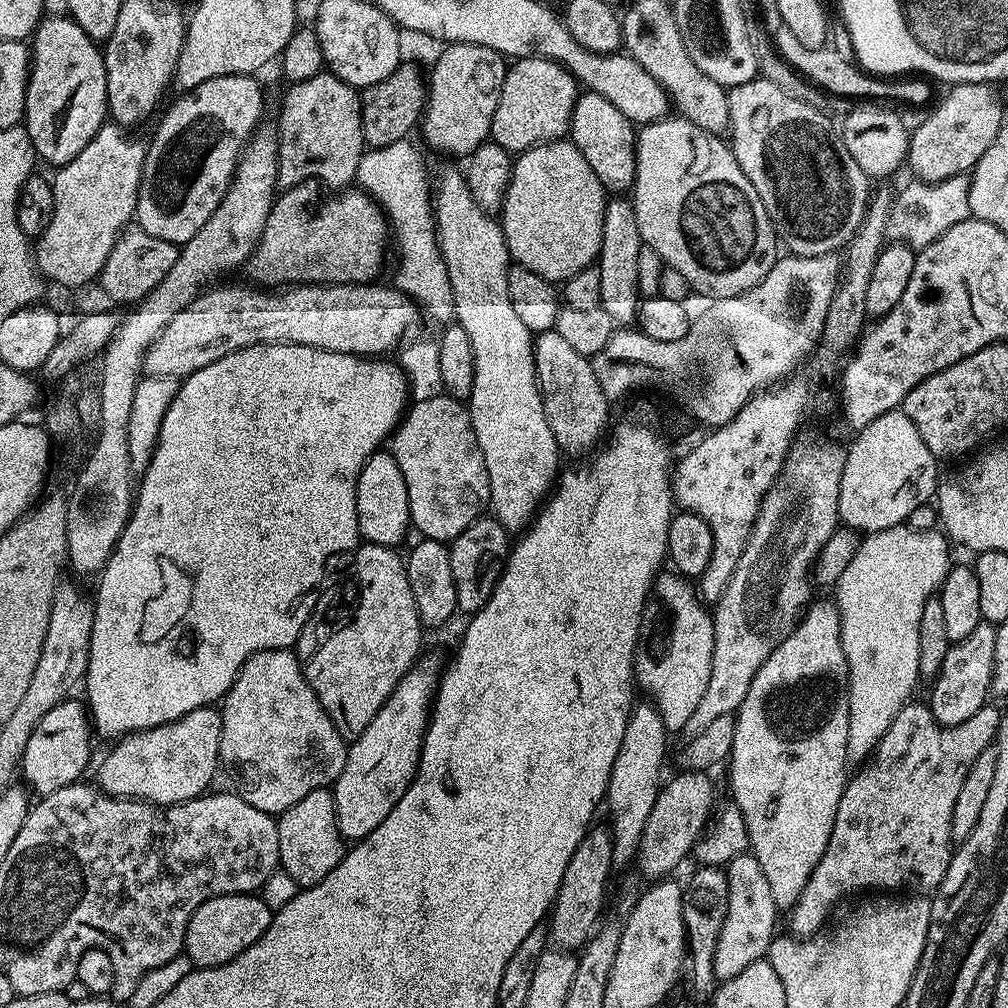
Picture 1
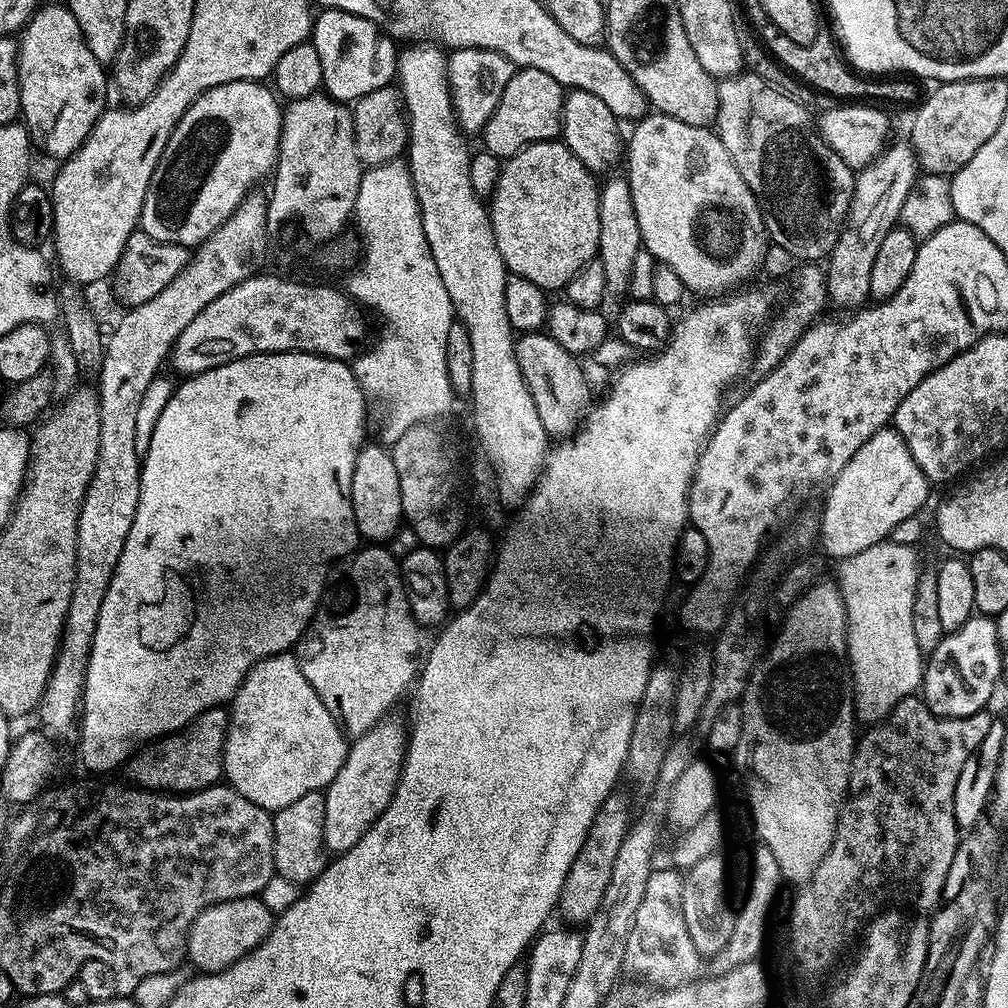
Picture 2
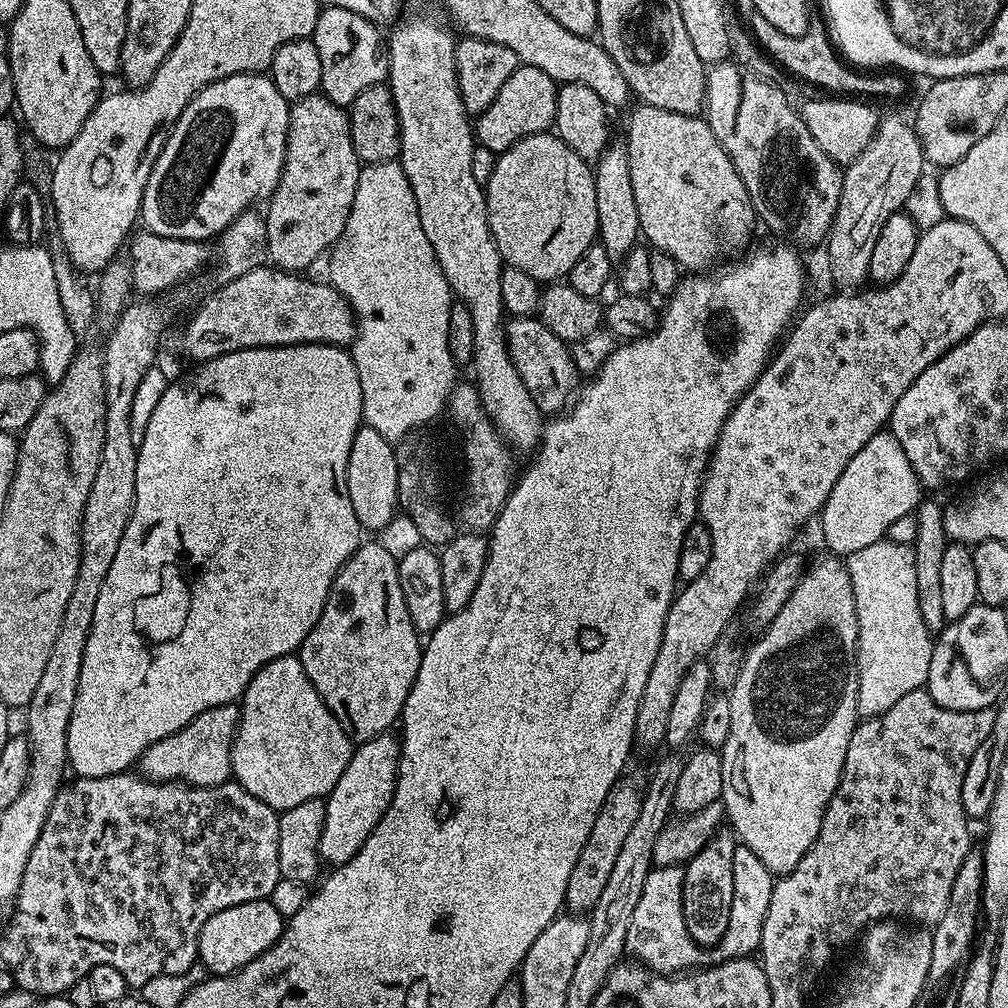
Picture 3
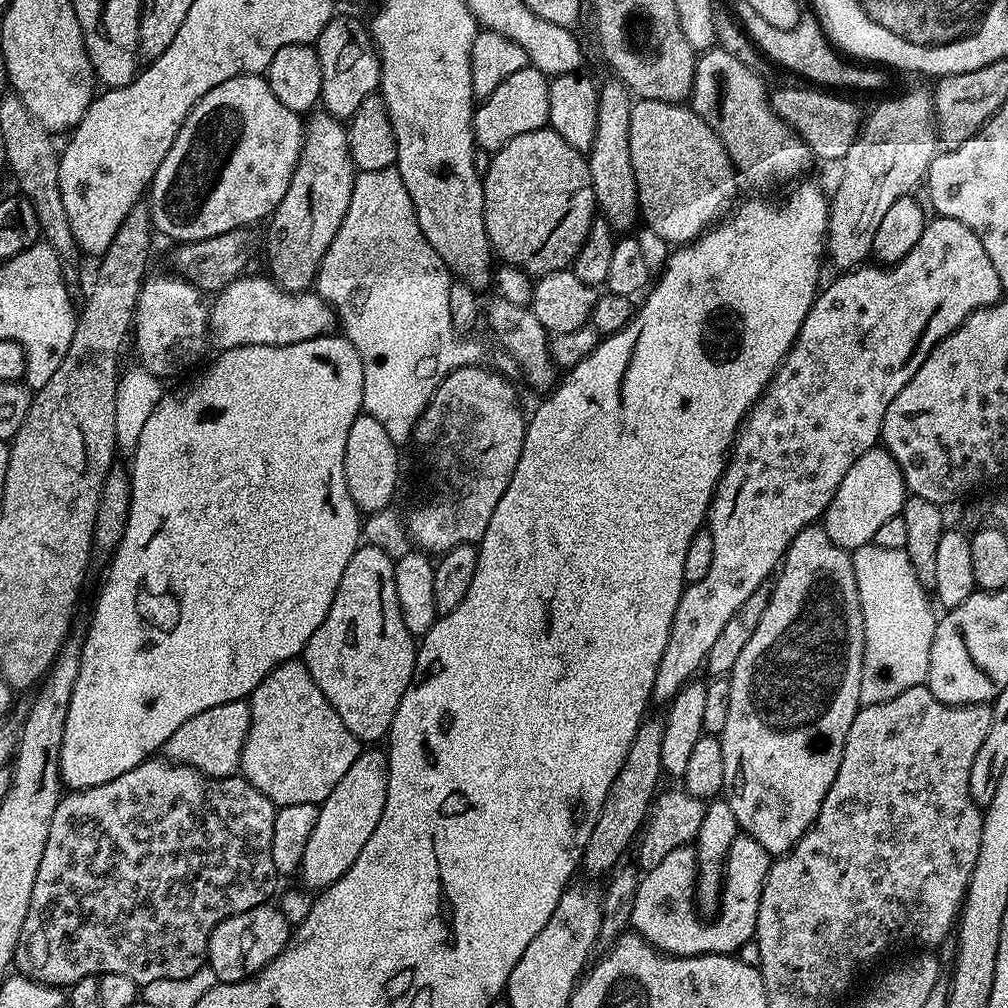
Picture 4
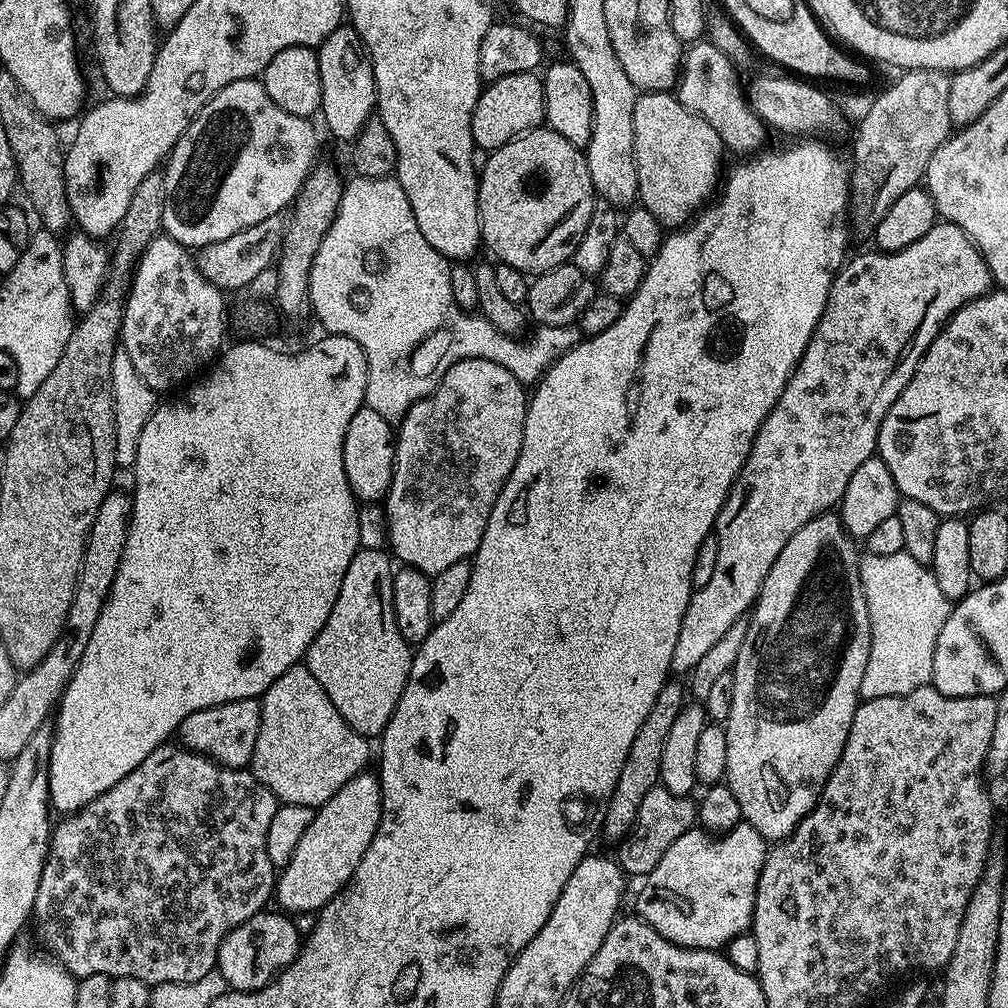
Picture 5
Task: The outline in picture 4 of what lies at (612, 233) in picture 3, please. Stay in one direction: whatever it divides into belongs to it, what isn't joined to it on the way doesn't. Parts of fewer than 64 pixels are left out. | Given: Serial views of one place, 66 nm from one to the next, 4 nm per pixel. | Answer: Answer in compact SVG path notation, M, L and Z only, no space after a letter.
M615 78L601 83L598 91L598 126L592 151L587 153L586 159L599 215L617 233L624 234L637 227L640 211L634 166L630 162L630 110L634 100L628 89Z

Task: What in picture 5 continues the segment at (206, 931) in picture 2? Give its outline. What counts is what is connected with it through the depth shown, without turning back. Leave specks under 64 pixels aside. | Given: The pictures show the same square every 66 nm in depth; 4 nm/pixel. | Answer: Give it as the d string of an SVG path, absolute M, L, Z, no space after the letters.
M265 910L254 914L250 918L246 918L246 922L242 922L237 928L230 930L230 934L226 934L226 938L218 950L215 969L221 972L222 978L225 979L227 987L231 991L256 992L259 988L265 988L274 977L289 968L299 954L302 934L296 928L295 919L283 911L275 911Z

